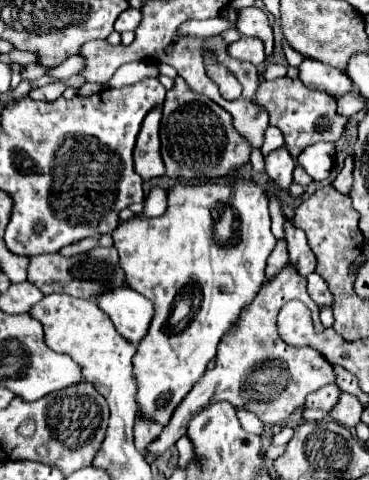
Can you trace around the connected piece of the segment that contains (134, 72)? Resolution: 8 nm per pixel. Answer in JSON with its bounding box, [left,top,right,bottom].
[107,62,159,88]

